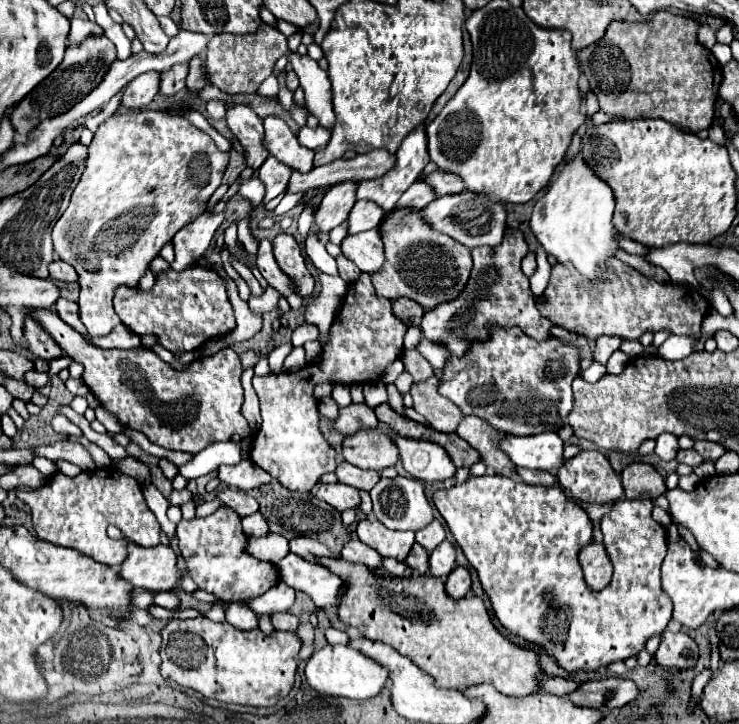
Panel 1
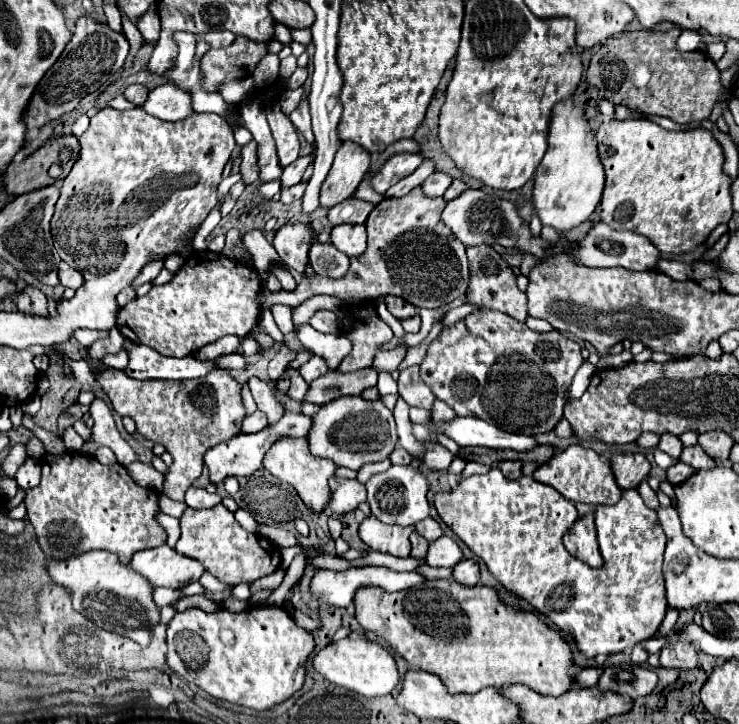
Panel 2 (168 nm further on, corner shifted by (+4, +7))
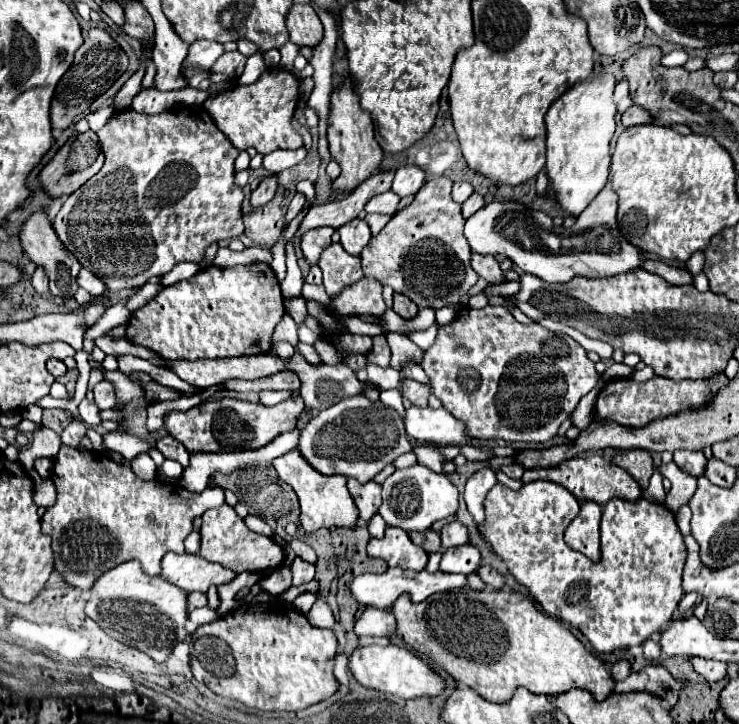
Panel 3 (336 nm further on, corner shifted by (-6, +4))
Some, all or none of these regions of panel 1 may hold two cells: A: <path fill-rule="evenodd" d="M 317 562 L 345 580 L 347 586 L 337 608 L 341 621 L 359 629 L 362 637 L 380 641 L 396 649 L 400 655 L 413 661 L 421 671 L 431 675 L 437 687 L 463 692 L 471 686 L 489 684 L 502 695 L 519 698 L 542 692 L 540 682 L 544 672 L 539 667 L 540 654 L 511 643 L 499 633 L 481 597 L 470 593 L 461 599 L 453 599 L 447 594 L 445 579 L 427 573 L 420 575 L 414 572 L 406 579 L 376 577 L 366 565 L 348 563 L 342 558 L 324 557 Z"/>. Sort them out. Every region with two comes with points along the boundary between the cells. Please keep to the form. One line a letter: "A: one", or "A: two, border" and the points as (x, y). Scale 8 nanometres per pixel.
A: one

